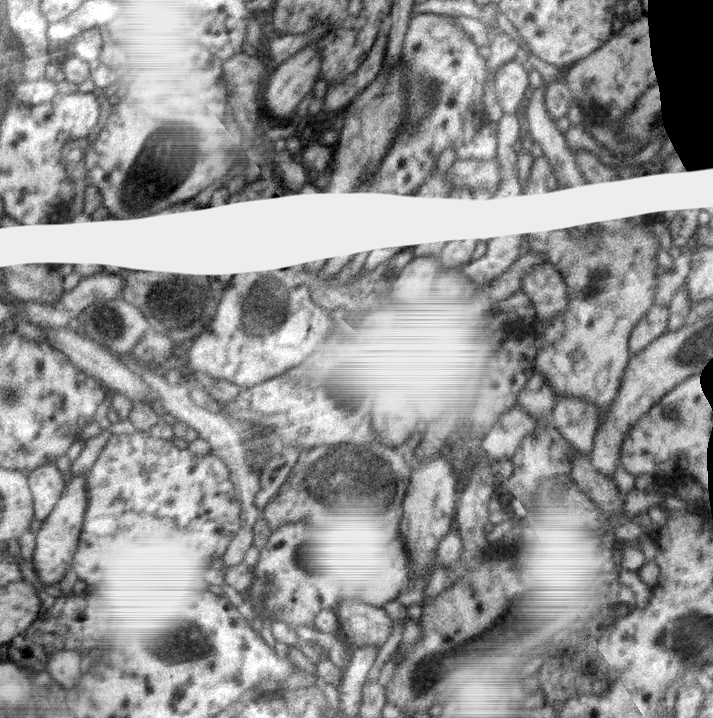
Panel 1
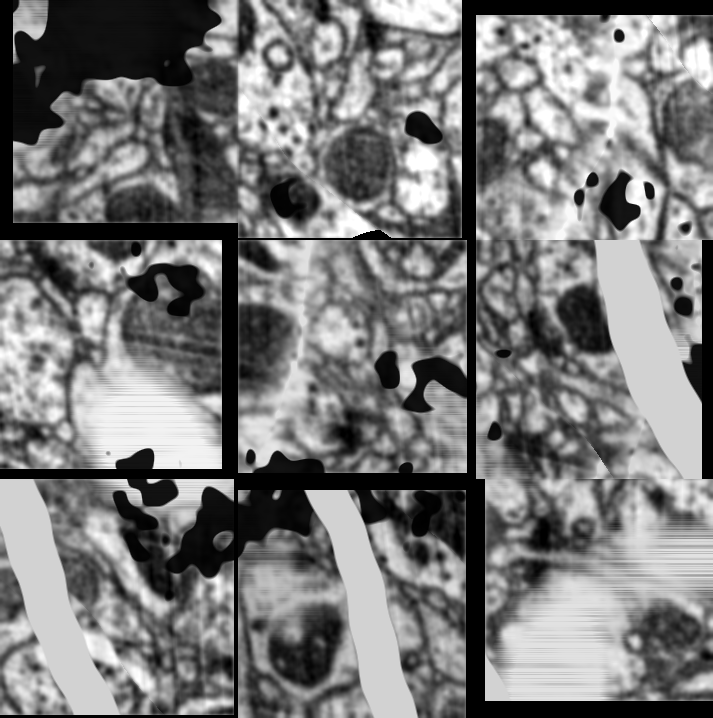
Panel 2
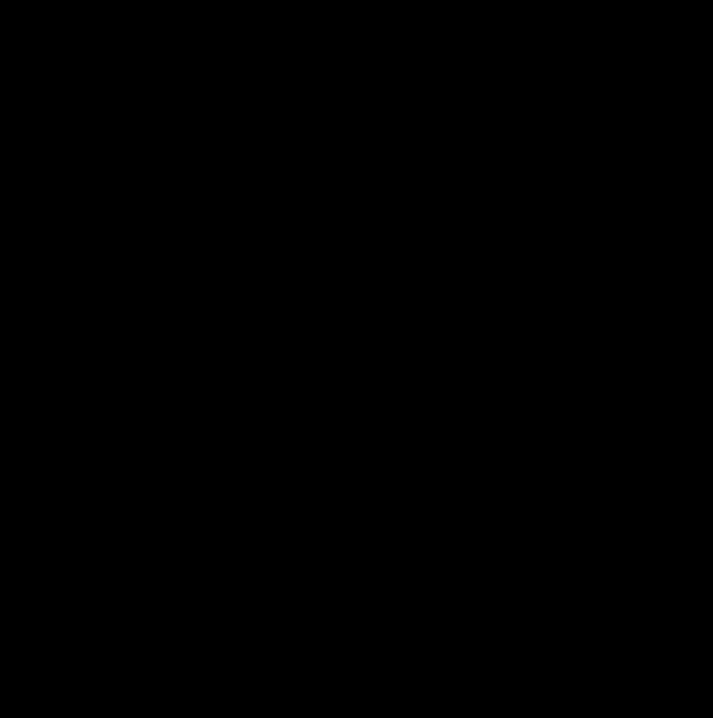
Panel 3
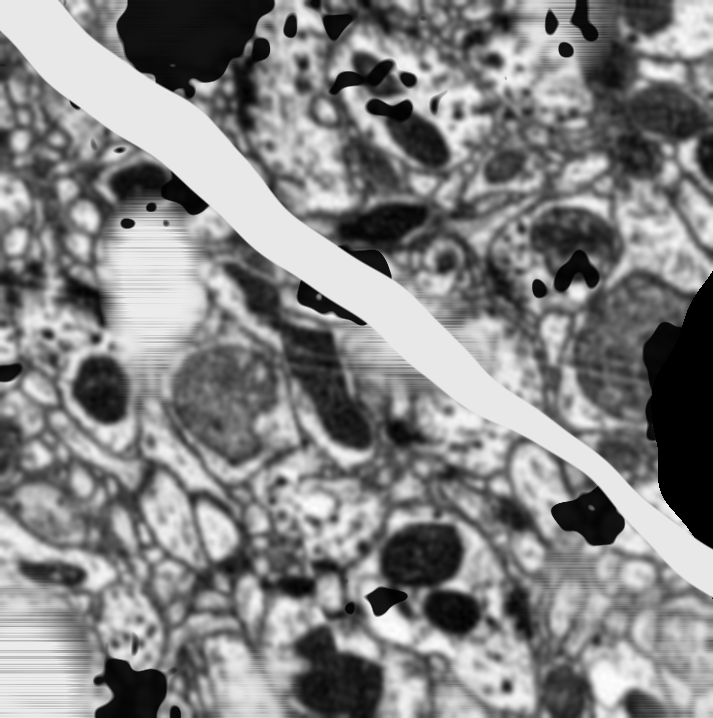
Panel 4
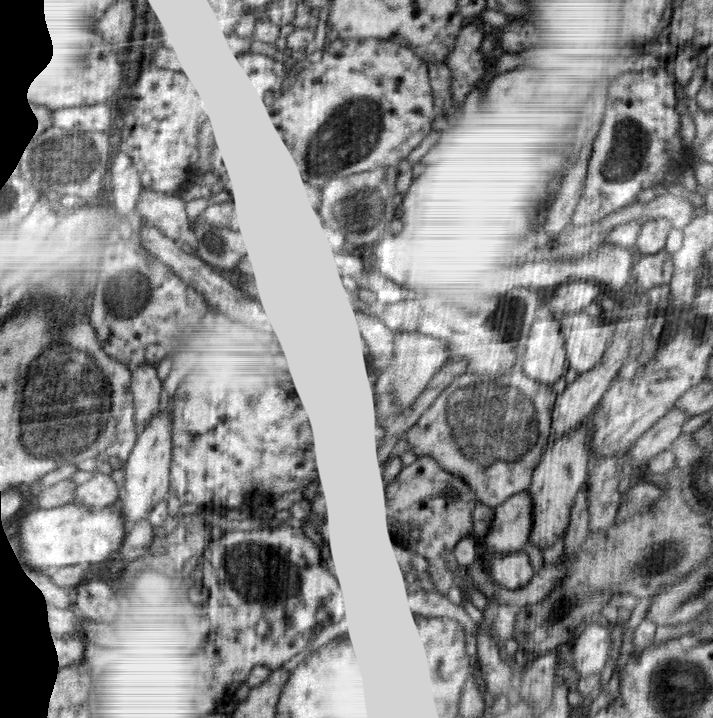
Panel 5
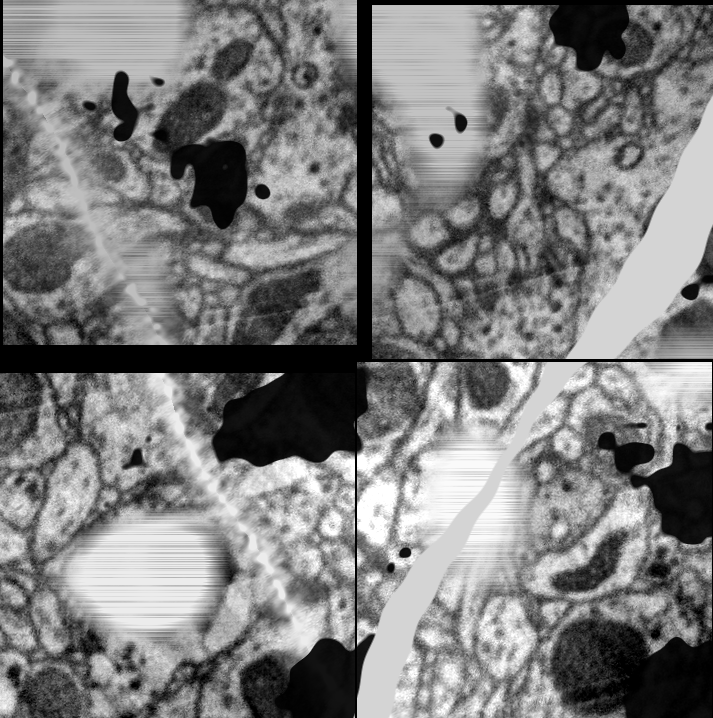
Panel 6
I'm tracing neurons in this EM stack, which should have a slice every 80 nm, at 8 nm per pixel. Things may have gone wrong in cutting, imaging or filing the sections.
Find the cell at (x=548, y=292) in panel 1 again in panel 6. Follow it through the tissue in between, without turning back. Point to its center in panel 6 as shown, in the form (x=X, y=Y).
(x=571, y=226)

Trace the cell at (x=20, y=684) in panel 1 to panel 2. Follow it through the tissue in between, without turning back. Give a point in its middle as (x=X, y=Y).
(x=387, y=63)

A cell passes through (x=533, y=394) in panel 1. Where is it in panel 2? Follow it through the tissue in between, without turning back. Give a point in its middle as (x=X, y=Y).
(x=516, y=75)

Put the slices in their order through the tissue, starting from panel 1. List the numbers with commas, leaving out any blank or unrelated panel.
1, 5, 2, 6, 4

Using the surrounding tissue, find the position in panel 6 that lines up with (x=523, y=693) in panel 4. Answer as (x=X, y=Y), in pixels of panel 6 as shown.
(x=95, y=705)

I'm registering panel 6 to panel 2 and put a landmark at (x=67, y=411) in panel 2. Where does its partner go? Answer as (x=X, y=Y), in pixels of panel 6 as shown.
(x=103, y=478)

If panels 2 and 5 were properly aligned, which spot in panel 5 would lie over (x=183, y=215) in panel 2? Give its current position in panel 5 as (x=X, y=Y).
(x=91, y=288)

